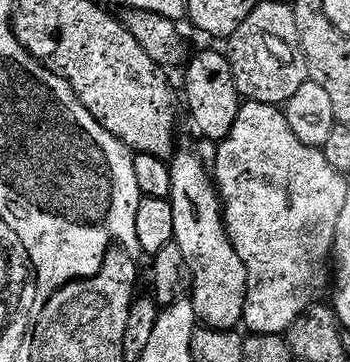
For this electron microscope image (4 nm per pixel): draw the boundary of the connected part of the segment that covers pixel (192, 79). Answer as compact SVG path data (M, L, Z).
M205 50L202 54L197 54L193 59L188 59L189 67L185 70L185 98L183 94L183 102L189 105L189 118L193 121L193 126L212 144L220 144L222 140L231 132L231 128L235 128L235 120L239 116L243 99L241 93L237 90L235 84L235 76L231 72L231 64L228 57L224 53L221 54L217 50Z

